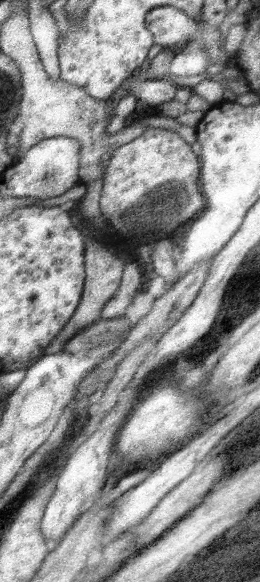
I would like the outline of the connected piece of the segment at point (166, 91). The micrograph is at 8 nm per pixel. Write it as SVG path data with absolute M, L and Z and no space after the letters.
M128 77L128 81L122 85L122 89L126 89L126 93L132 93L134 97L138 97L140 101L148 103L150 107L158 107L162 103L174 101L176 91L180 89L180 81L174 79L156 79L156 81L148 81L148 79L134 79Z

